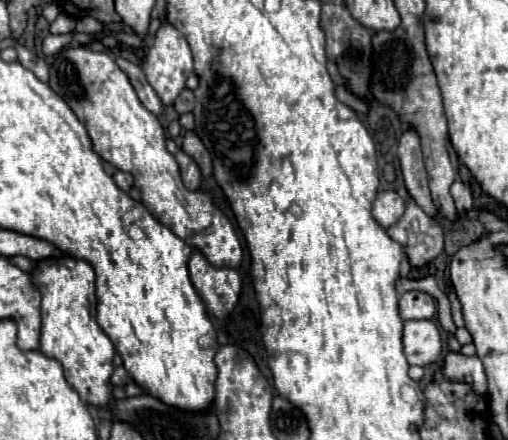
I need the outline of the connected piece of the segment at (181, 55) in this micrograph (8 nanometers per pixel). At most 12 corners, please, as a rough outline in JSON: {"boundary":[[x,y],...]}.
{"boundary":[[162,24],[146,56],[146,80],[170,106],[192,74],[184,36]]}

